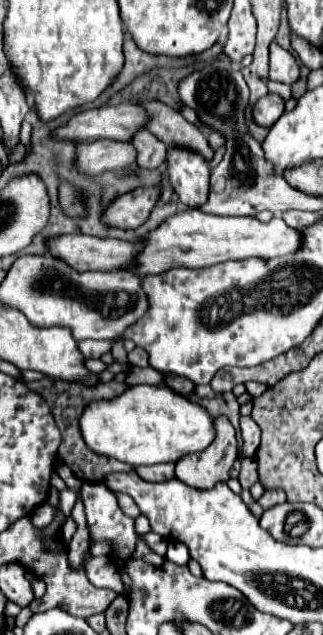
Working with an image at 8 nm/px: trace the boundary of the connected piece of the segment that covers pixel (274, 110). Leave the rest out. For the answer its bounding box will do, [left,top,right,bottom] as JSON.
[252,94,284,128]

